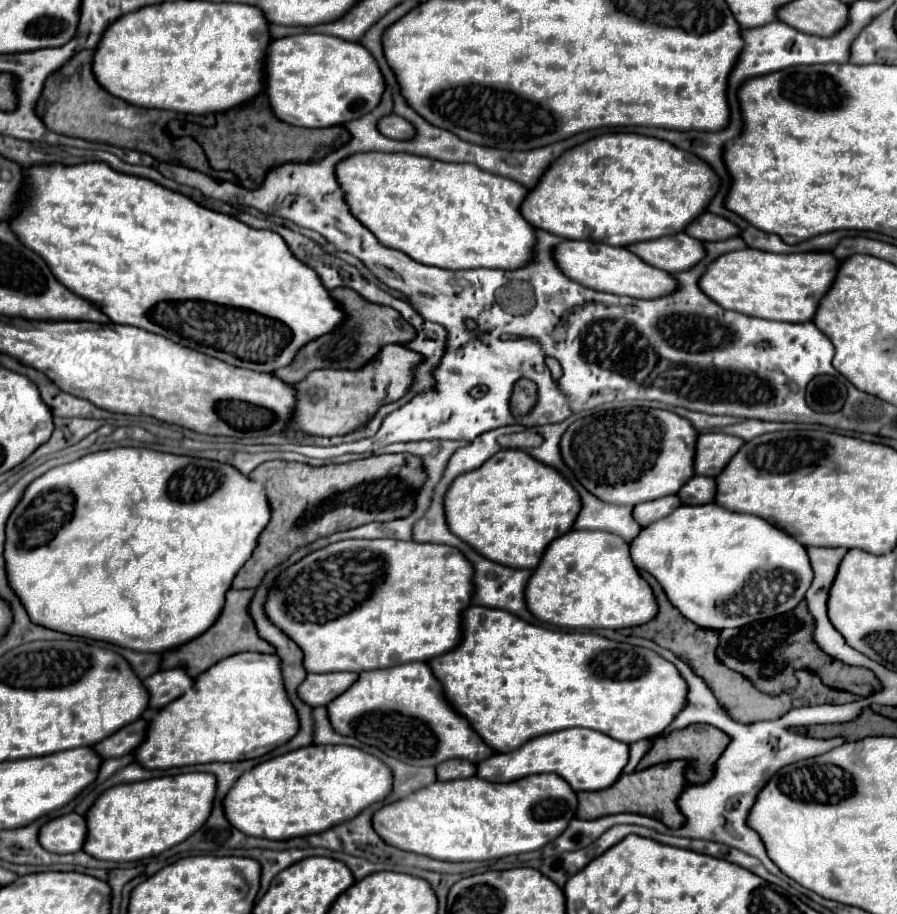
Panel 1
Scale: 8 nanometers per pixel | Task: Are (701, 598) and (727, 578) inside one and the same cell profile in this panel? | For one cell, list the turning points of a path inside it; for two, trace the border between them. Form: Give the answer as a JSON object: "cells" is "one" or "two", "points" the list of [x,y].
{"cells":"one","points":[[711,585]]}

